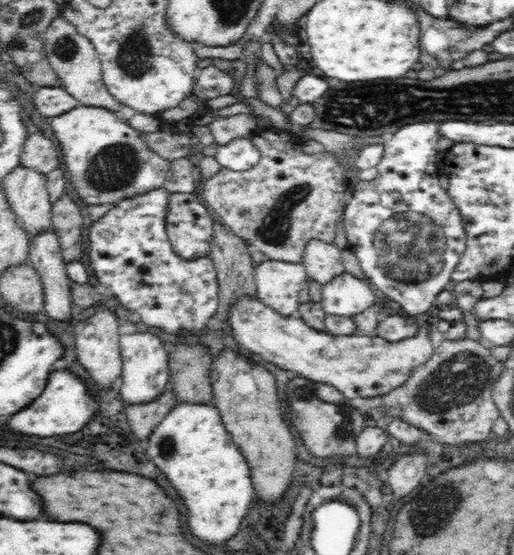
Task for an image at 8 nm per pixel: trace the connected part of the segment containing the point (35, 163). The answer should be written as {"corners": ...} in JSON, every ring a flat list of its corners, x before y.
{"corners":[[34,130,34,135,29,134,24,141,19,165,36,169,44,175,50,173,60,165,60,153,56,144,52,139,44,137,42,132]]}

